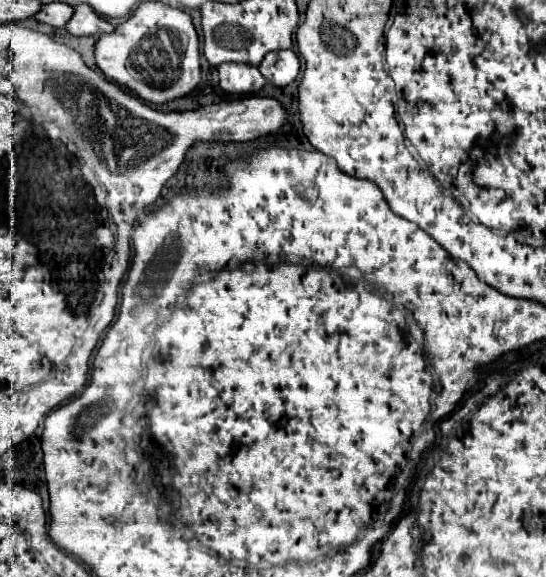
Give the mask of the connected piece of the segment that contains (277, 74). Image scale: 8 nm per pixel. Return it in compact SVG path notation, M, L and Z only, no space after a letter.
M280 49L270 51L262 63L258 65L264 79L268 79L276 87L286 87L298 77L300 71L300 59L292 49Z

